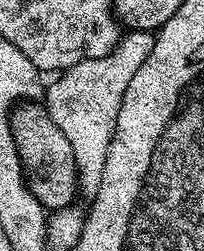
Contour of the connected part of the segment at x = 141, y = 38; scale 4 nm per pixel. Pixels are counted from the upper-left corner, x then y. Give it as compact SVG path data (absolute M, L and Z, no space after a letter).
M131 30L123 33L118 39L118 46L108 56L89 58L77 62L72 68L61 71L54 83L47 85L44 90L44 105L50 114L50 119L61 128L64 136L70 138L72 152L76 156L79 183L84 184L87 195L92 196L100 188L100 180L104 180L104 164L108 160L108 148L112 144L112 136L116 128L116 116L120 116L120 104L124 100L124 91L128 89L128 80L136 76L140 64L148 60L148 52L152 52L154 34L148 30Z

